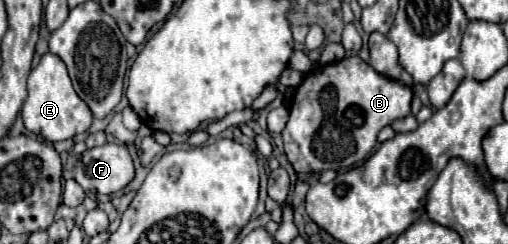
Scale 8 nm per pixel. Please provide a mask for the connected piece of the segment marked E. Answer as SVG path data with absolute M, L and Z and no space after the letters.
M47 52L39 60L37 68L31 70L29 74L29 96L21 108L21 116L23 116L25 128L45 138L47 142L59 142L59 140L67 140L77 134L83 134L89 130L93 122L93 114L89 112L89 106L73 90L65 62L51 52Z

